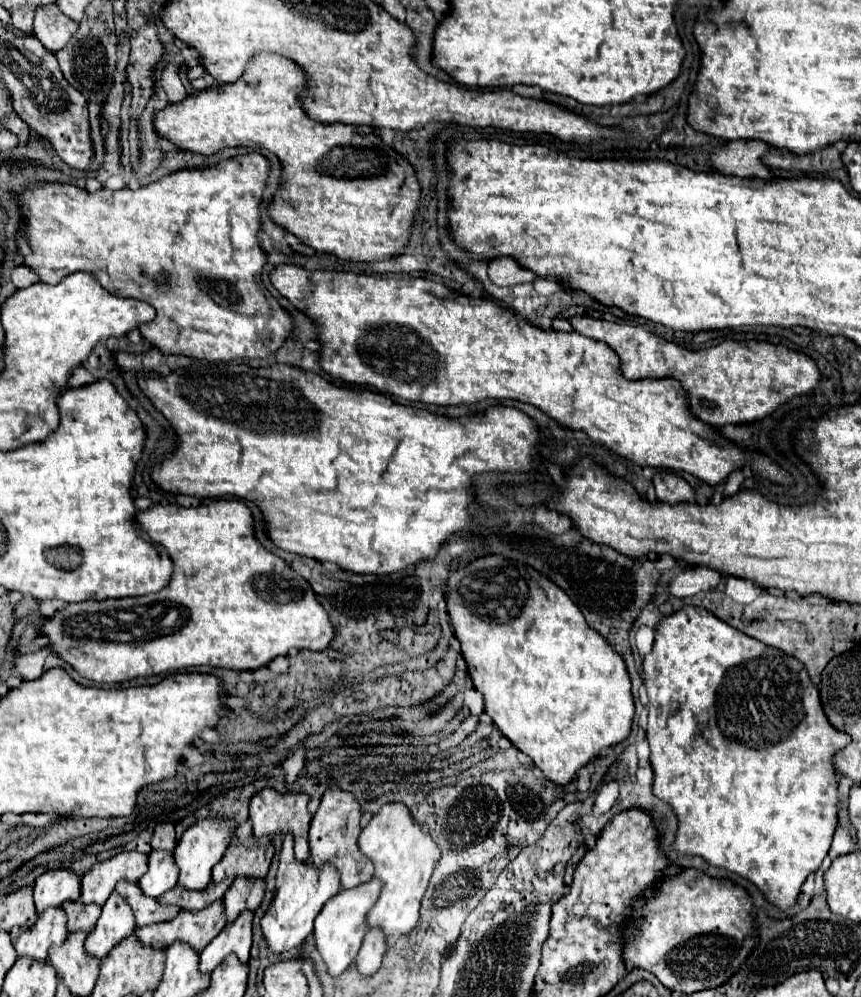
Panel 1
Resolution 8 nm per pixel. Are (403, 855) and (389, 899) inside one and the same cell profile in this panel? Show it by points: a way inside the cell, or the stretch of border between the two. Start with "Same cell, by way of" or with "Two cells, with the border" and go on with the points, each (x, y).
Same cell, by way of (409, 880)

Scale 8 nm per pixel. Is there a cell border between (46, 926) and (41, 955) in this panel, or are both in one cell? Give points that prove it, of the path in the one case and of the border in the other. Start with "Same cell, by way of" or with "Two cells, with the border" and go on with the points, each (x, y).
Same cell, by way of (44, 941)

